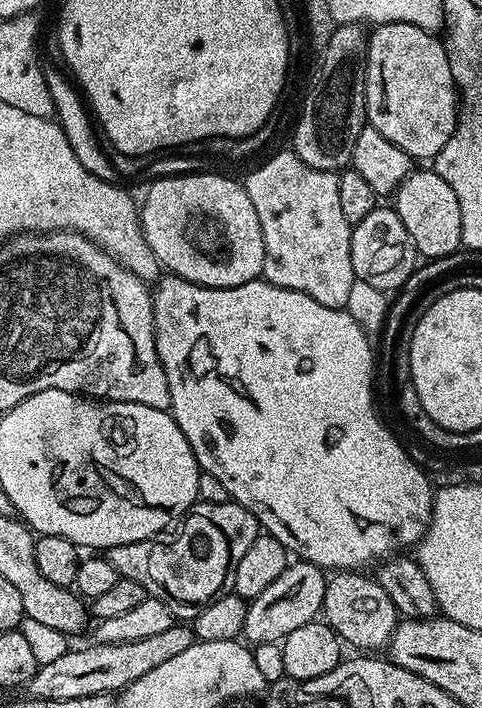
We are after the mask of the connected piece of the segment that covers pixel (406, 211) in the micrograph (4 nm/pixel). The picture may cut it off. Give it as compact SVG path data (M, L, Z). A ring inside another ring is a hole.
M412 170L397 186L394 193L394 207L406 234L414 242L417 253L424 256L448 256L451 252L461 251L462 210L458 210L458 194L435 172Z

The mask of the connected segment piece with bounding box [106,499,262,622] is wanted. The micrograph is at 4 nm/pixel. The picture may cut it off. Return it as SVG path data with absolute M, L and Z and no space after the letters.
M231 499L217 504L197 502L151 540L107 549L106 559L117 577L138 582L147 595L166 605L177 621L188 622L231 589L239 560L261 534L254 514Z

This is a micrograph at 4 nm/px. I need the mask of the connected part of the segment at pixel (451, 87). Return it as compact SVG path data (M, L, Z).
M382 24L371 29L368 38L368 60L364 64L364 114L368 126L373 127L379 134L382 134L382 137L386 138L387 142L392 142L394 146L398 146L413 161L435 161L436 156L440 154L442 149L448 147L450 138L454 134L458 123L458 89L456 87L456 79L452 77L448 52L444 49L439 35L426 30L418 30L418 26L410 26L409 24Z

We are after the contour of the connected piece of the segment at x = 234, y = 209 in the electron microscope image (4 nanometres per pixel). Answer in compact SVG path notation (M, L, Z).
M196 172L193 176L164 176L156 180L148 188L144 196L144 204L139 205L140 231L143 232L150 250L156 256L161 269L167 270L171 275L181 276L183 280L189 280L192 284L201 284L207 288L233 288L242 286L246 282L257 279L264 270L264 239L262 238L262 226L258 222L258 214L254 214L254 202L250 202L250 194L246 194L243 183L238 179L231 180L228 176L215 176L212 172Z

